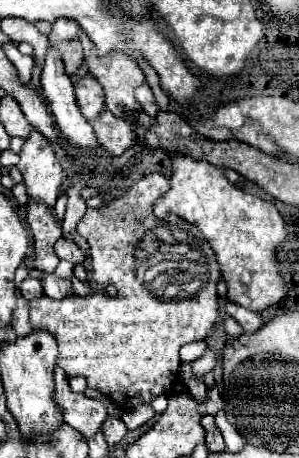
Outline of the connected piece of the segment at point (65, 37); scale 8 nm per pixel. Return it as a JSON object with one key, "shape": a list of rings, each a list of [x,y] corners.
{"shape":[[[58,19],[50,33],[50,45],[60,49],[66,65],[66,73],[74,75],[82,65],[82,45],[80,45],[80,25],[70,19]]]}

